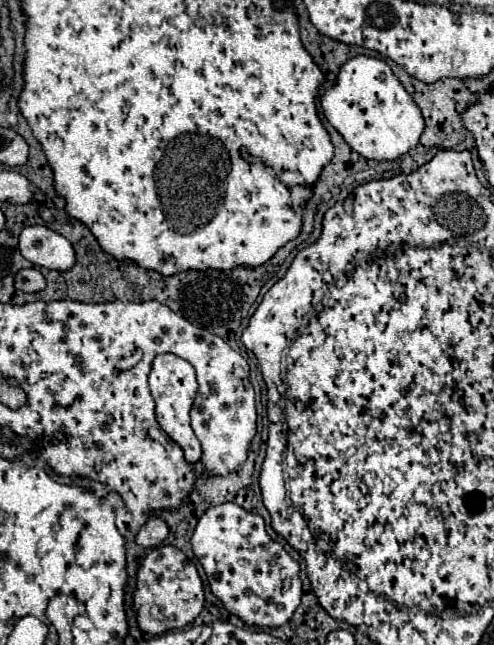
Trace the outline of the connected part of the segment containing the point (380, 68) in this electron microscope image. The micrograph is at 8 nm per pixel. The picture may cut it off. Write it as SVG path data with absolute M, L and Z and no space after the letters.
M357 55L339 69L335 85L321 95L321 109L347 145L371 161L399 159L419 143L425 127L421 111L417 111L411 95L397 83L391 67L367 55Z

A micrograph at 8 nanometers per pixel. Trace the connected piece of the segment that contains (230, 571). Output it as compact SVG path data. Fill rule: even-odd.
M237 503L209 507L197 521L191 537L193 553L209 575L209 585L225 609L247 625L279 627L285 625L301 602L299 563L273 541L265 531L265 521Z

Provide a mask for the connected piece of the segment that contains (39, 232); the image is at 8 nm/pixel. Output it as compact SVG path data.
M43 225L25 227L19 237L19 247L33 265L55 271L69 271L75 265L73 245L63 235Z

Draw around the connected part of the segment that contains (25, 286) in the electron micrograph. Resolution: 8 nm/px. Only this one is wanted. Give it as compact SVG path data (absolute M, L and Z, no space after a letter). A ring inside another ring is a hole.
M37 269L19 271L15 283L17 283L17 289L21 289L25 293L37 293L37 291L45 289L45 277Z

